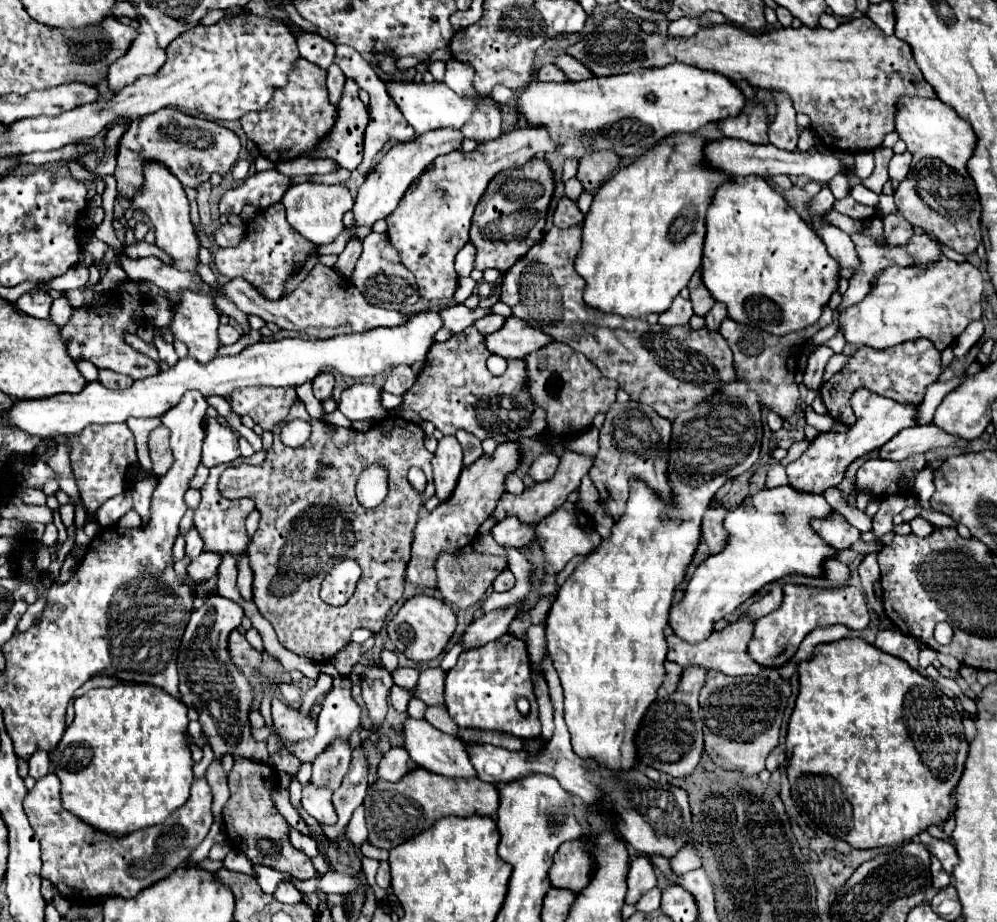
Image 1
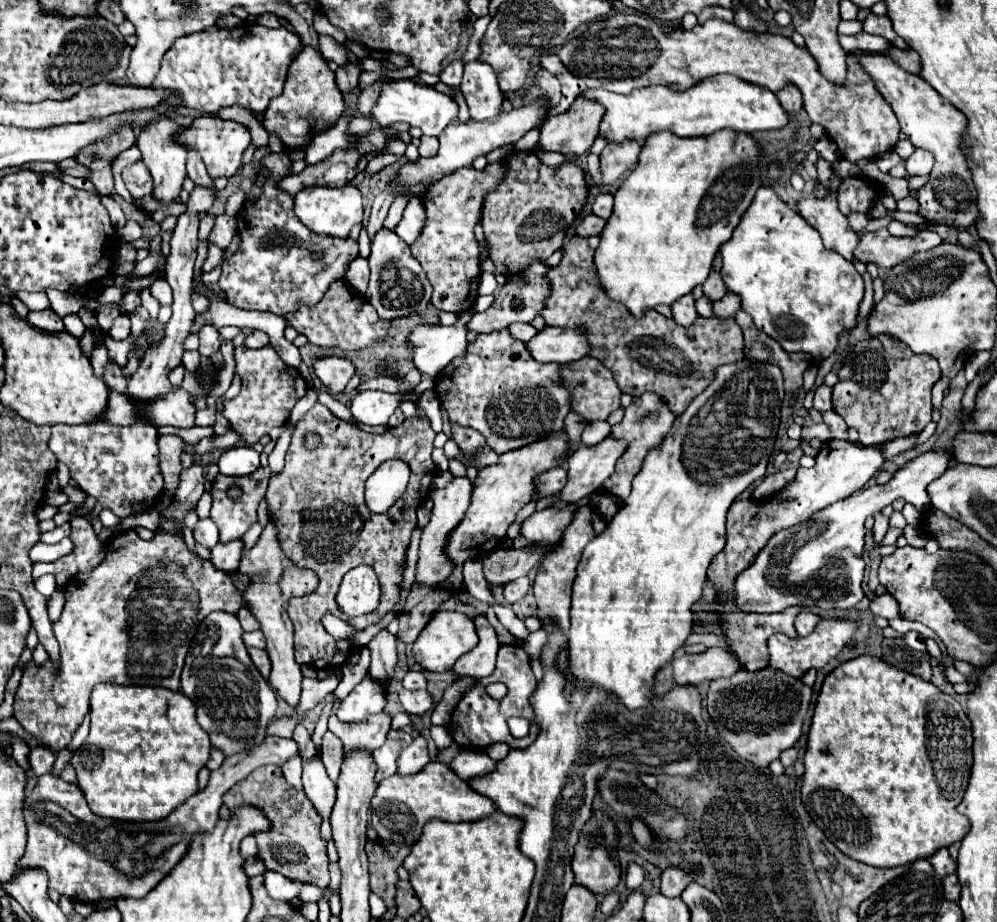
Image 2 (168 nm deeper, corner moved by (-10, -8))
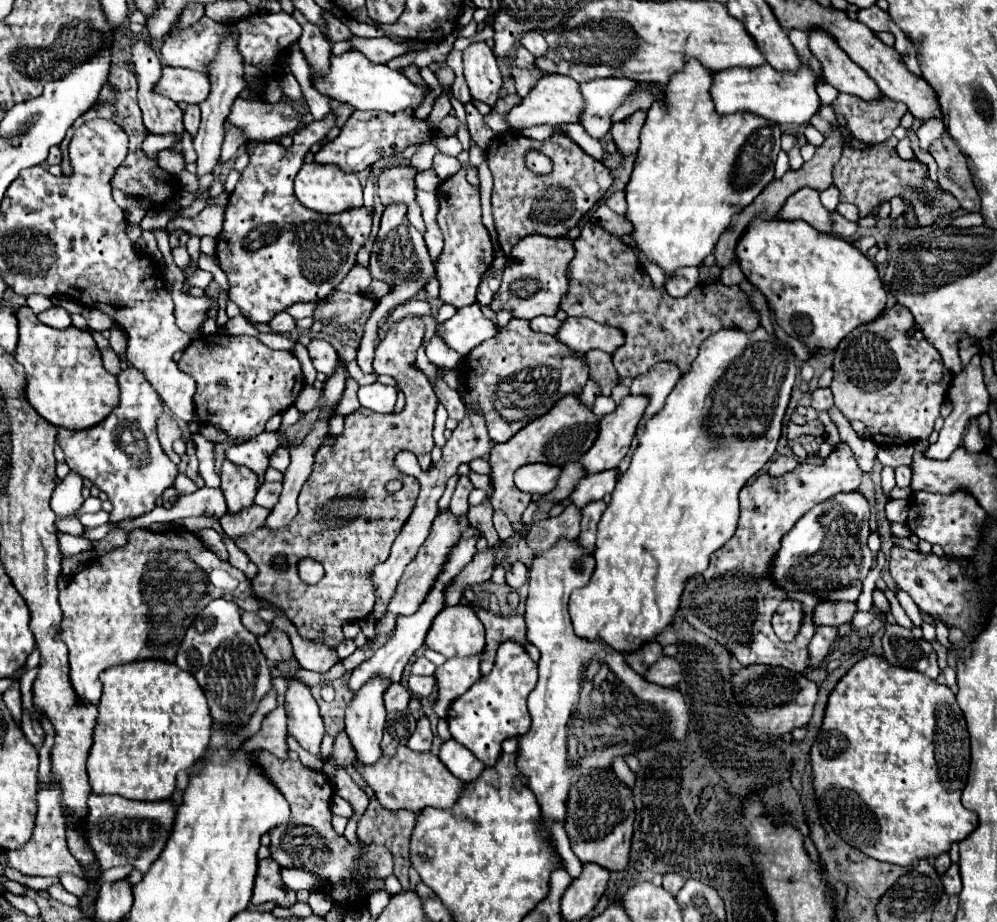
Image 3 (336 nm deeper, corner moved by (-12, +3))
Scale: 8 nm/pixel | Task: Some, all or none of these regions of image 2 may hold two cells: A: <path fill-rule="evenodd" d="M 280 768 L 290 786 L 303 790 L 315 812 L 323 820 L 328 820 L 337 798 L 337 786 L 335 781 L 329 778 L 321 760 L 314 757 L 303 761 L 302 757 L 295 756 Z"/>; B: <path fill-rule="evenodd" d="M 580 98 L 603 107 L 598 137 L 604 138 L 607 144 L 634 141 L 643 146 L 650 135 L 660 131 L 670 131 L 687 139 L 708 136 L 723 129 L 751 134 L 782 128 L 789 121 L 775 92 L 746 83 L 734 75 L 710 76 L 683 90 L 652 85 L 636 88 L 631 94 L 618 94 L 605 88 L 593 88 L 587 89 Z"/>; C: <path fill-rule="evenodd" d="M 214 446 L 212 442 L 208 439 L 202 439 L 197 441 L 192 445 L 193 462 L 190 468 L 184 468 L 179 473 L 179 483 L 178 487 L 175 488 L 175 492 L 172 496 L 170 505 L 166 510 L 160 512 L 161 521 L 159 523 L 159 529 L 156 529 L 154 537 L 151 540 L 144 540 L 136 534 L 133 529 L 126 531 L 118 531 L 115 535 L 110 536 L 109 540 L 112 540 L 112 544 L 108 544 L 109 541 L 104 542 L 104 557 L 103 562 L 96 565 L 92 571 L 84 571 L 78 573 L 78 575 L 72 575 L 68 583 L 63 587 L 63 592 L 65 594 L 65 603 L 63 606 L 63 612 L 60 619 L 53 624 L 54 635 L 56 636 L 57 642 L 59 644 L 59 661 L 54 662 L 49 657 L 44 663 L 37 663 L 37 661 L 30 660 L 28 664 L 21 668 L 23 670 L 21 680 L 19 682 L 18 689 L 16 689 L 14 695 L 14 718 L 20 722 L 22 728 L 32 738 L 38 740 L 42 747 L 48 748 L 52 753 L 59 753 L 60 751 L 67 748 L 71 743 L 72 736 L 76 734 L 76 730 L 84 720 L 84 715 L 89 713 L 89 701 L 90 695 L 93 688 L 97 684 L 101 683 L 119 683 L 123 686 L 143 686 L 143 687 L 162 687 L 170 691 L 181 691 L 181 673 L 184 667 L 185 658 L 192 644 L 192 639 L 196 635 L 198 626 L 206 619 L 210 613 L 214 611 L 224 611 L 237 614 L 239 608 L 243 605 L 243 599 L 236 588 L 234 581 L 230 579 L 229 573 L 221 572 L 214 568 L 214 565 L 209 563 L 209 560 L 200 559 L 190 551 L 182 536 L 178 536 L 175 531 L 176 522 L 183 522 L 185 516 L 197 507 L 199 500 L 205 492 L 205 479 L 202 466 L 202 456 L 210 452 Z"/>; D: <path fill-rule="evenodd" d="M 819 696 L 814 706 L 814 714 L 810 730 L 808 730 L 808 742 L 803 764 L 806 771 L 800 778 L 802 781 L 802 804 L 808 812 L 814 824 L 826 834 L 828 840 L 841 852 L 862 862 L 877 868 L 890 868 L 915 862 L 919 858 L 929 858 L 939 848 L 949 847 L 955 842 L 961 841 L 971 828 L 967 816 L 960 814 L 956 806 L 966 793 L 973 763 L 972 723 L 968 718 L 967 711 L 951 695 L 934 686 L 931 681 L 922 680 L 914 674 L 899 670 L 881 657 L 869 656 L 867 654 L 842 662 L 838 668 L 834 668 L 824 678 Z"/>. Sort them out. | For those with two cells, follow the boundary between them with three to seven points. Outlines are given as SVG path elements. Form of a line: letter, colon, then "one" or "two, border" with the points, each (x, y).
A: two, border (303, 761), (301, 773), (303, 789)
B: one
C: one
D: one

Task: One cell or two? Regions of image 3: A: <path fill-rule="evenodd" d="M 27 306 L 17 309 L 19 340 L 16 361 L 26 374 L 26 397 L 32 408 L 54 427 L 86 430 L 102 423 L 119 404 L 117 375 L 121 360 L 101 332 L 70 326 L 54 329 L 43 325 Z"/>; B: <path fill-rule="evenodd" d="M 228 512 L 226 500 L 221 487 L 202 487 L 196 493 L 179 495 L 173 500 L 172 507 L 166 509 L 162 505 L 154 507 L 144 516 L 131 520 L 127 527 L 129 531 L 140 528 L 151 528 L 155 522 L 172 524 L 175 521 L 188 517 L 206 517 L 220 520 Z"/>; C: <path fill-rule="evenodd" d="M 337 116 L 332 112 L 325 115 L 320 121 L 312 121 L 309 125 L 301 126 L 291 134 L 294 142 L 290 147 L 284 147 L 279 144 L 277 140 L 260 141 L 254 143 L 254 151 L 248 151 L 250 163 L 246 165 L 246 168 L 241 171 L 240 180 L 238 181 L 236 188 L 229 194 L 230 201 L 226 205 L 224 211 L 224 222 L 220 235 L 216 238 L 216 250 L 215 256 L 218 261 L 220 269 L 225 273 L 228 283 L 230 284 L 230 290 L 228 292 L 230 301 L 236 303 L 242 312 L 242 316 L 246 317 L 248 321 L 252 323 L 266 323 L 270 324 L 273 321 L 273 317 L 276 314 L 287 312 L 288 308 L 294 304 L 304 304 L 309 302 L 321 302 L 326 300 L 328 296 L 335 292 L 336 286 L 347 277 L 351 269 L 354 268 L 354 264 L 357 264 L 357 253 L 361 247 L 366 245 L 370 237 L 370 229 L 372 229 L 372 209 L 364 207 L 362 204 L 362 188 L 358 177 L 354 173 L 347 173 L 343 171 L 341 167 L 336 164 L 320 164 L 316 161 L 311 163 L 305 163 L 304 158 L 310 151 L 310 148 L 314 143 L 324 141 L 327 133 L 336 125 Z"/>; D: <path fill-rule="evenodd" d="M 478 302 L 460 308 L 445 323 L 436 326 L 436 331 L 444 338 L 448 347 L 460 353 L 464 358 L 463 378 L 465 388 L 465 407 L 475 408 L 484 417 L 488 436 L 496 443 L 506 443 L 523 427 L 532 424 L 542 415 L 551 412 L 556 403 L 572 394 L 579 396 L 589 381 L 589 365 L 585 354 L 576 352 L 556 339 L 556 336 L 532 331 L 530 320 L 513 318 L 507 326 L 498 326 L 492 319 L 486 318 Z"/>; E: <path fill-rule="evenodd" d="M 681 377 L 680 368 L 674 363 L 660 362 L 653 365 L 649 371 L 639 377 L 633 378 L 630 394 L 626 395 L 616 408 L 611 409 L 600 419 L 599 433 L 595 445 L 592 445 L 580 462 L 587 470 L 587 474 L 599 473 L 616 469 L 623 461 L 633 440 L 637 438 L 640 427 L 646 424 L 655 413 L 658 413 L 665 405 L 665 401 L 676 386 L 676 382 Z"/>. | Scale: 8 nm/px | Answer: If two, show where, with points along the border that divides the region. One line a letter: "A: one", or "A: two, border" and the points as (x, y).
A: two, border (91, 330), (91, 337), (96, 343), (103, 366), (116, 376)
B: one
C: two, border (304, 162), (293, 179), (293, 190), (296, 199), (305, 207), (329, 214), (362, 205)
D: two, border (499, 326), (494, 336), (480, 342), (464, 359)
E: two, border (630, 394), (645, 394), (648, 398), (640, 420), (640, 426)

